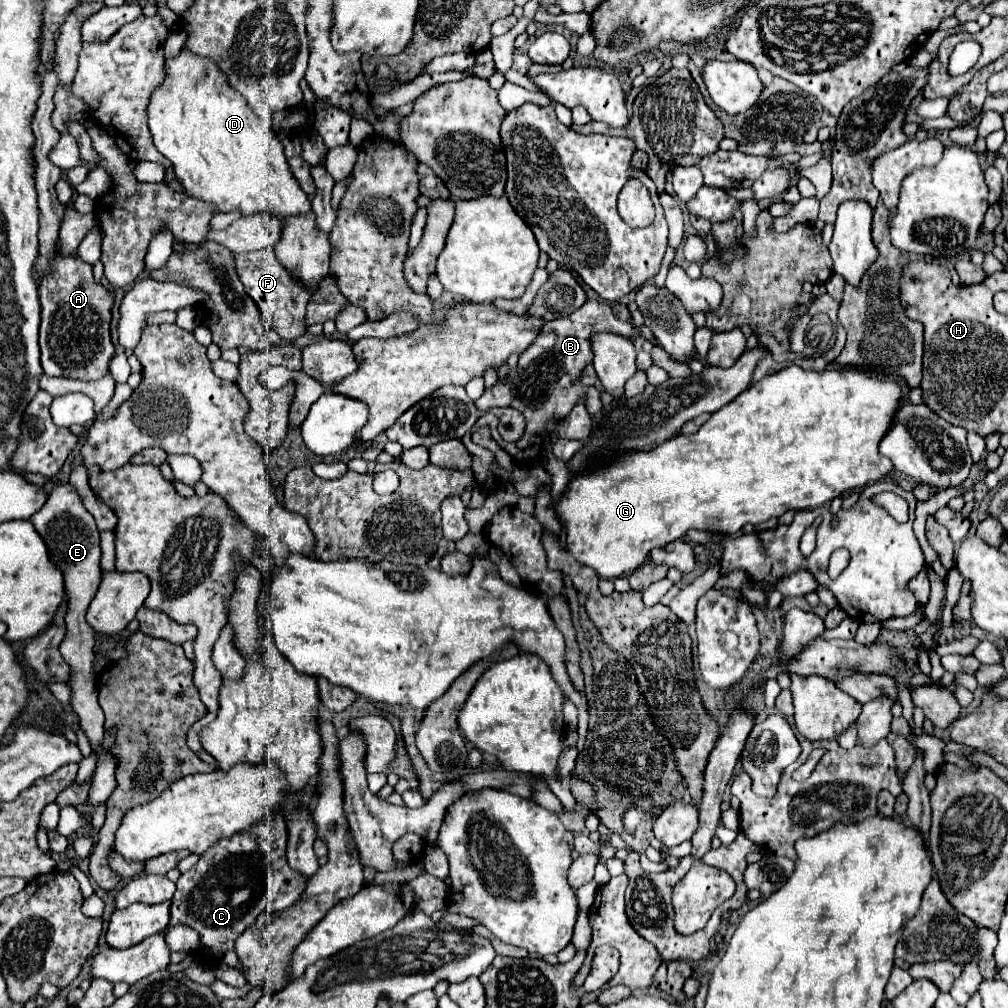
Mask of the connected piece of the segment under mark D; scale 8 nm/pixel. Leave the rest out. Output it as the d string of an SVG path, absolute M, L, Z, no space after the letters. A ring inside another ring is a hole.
M180 52L174 60L166 62L166 80L164 84L152 94L150 98L150 106L148 106L148 126L150 126L150 132L152 132L152 138L154 138L154 144L158 148L158 152L168 158L172 162L172 168L174 168L174 174L178 178L178 182L182 184L182 188L186 190L188 196L192 198L198 198L198 200L204 200L204 202L210 202L214 206L214 212L216 214L226 214L226 212L240 212L242 216L254 216L258 212L270 212L270 216L278 216L278 220L284 220L286 216L302 216L306 212L312 210L312 204L310 204L310 198L302 192L302 188L298 188L298 180L294 180L294 174L290 172L290 166L288 166L288 160L284 156L284 148L282 148L282 142L280 142L280 136L272 130L272 126L264 124L246 104L246 100L228 84L226 76L206 58L198 58L190 52Z

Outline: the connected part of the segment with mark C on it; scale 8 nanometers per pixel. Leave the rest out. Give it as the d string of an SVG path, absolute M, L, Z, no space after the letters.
M272 816L248 832L224 838L208 848L196 866L178 878L170 904L170 924L162 932L168 932L178 924L190 926L200 934L204 950L202 962L226 964L242 972L234 940L250 928L262 912L280 910L280 900L286 900L282 896L288 896L292 904L292 900L296 902L306 888L306 878L286 864L286 838L284 818Z

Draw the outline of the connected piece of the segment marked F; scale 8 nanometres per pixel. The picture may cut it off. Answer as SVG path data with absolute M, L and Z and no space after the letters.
M256 250L246 254L236 254L238 276L246 288L246 294L258 304L262 312L262 322L268 328L274 328L284 340L296 340L306 334L306 304L308 292L302 284L294 282L286 268L276 260L274 250Z

